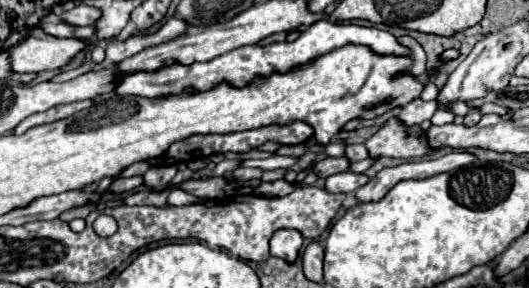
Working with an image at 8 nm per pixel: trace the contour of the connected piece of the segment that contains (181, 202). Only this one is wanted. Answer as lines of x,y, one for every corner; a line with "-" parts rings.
173,188
168,196
168,203
173,206
185,206
196,202
196,197
178,188

